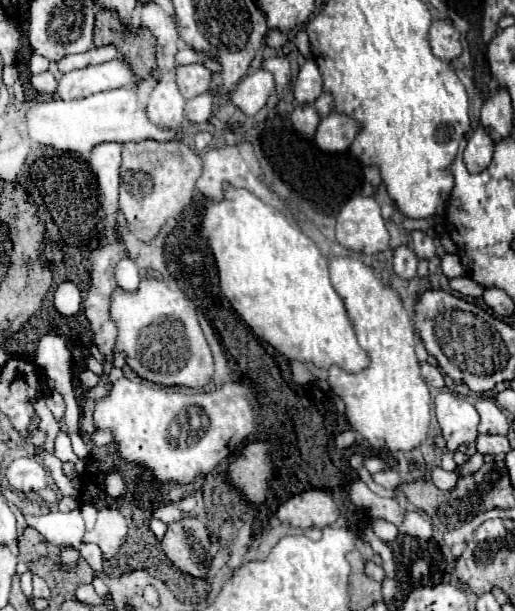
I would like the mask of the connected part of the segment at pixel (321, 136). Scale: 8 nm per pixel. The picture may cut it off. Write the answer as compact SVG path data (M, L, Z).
M331 112L319 122L319 128L315 132L315 144L325 152L345 152L359 132L361 122L349 118L347 114Z

